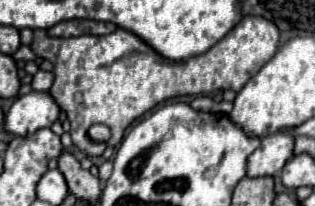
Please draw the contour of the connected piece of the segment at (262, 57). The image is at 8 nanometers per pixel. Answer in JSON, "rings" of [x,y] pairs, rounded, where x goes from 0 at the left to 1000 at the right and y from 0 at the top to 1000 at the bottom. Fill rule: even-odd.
{"rings":[[[775,78],[698,204],[660,252],[578,301],[546,301],[495,262],[463,204],[406,146],[362,146],[337,175],[159,184],[146,146],[108,146],[102,223],[114,272],[159,291],[171,320],[171,408],[152,437],[178,505],[222,583],[222,660],[248,728],[279,757],[324,738],[387,689],[394,631],[495,505],[597,456],[667,456],[686,437],[756,447],[800,359],[813,359],[883,243],[883,136],[832,78]],[[292,602],[337,602],[356,660],[330,699],[279,670],[273,631]]]}

